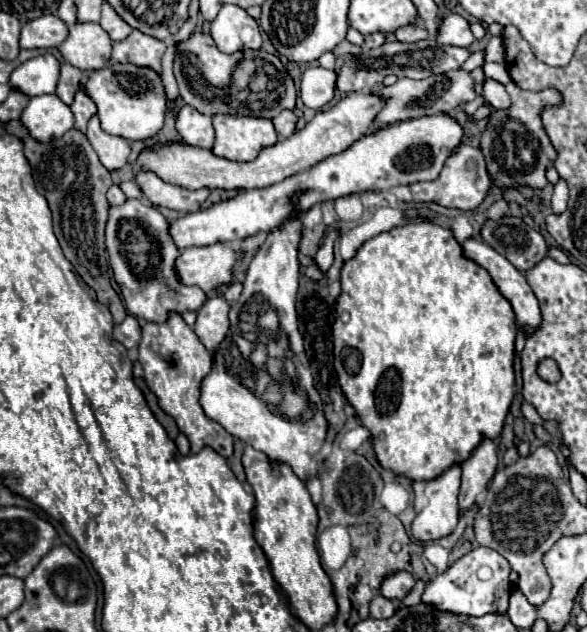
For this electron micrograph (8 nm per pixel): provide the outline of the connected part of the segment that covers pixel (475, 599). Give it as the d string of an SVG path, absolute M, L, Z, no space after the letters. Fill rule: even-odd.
M477 547L457 559L453 565L449 565L447 571L435 575L425 593L423 601L433 603L435 607L441 607L441 611L453 611L459 615L485 615L485 613L507 613L509 603L509 563L505 557L501 557L497 551L489 547Z

